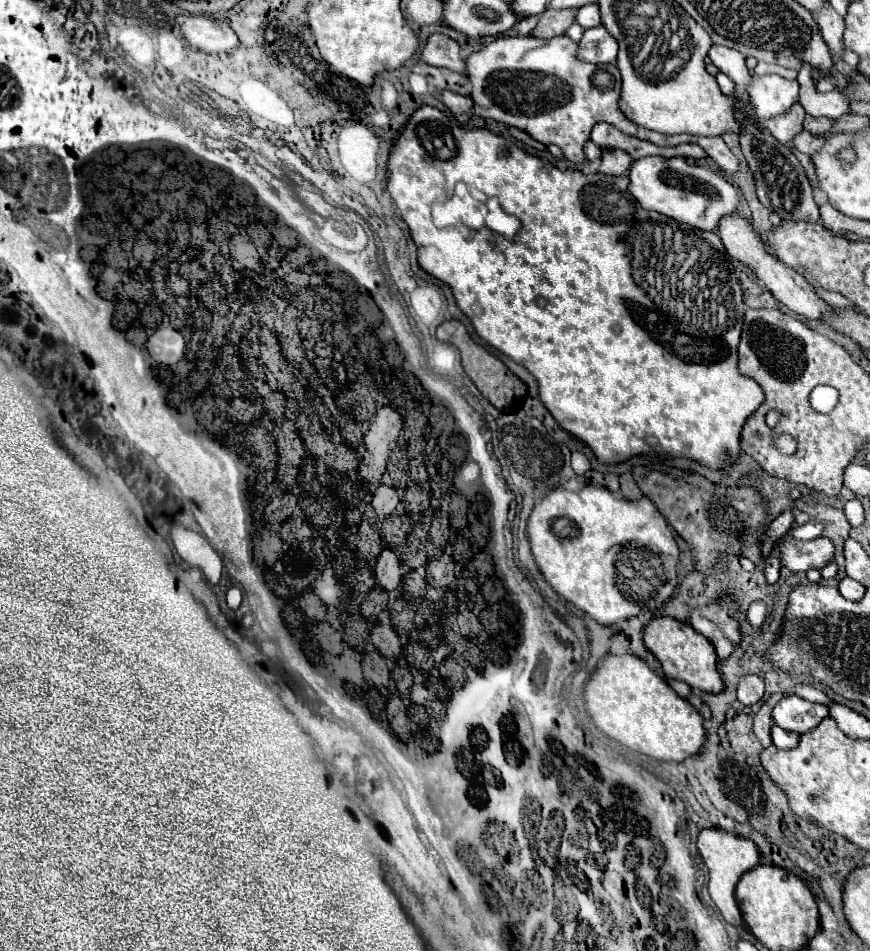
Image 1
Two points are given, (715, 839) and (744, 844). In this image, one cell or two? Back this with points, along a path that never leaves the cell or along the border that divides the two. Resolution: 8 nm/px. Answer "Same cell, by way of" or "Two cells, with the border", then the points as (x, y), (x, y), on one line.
Same cell, by way of (722, 847)

